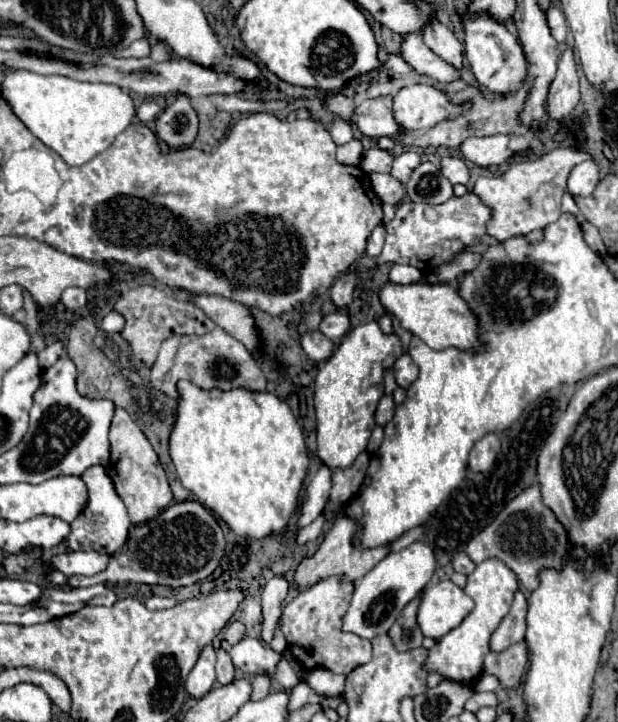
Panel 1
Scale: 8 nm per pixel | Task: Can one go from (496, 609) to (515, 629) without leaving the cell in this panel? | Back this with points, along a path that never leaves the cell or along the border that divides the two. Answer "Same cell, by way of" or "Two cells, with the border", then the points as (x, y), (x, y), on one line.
Two cells, with the border (490, 652), (489, 643), (491, 635), (499, 626), (499, 623), (501, 623), (503, 617), (510, 611), (515, 593), (519, 590)

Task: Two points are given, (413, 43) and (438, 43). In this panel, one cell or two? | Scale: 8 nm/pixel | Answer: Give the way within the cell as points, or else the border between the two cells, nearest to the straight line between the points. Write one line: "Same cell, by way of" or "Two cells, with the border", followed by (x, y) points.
Two cells, with the border (422, 34), (425, 45), (435, 55), (438, 55), (443, 61), (450, 63), (455, 69), (460, 70)

